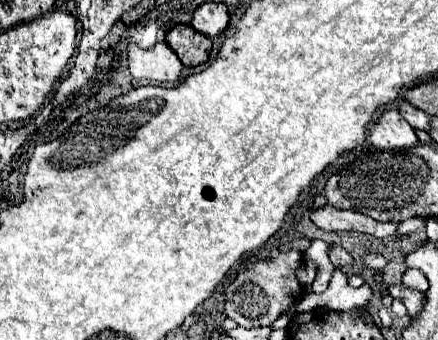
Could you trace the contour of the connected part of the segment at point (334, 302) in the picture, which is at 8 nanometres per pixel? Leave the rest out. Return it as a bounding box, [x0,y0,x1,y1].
[289,269,373,312]

